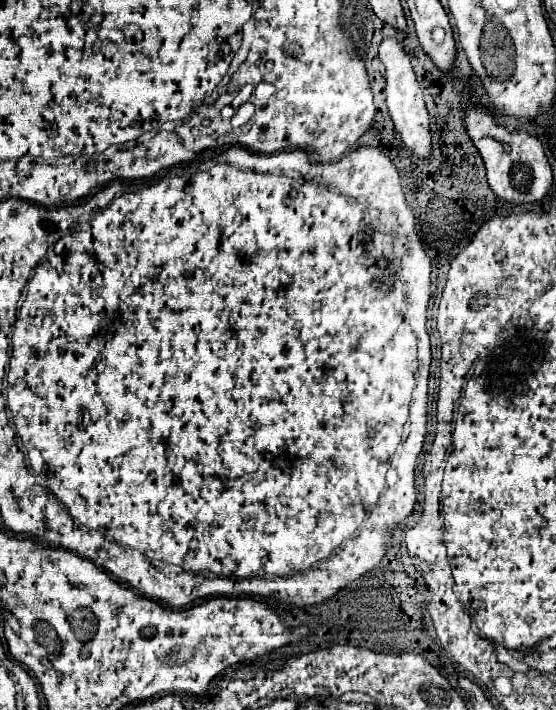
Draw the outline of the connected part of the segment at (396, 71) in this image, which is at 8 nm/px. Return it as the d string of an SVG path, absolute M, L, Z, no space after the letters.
M384 38L380 44L380 60L386 66L386 104L390 110L390 118L394 122L396 132L402 136L406 148L410 148L420 158L430 158L432 154L432 134L428 126L428 110L424 106L422 88L414 76L410 58L398 44L398 40Z

